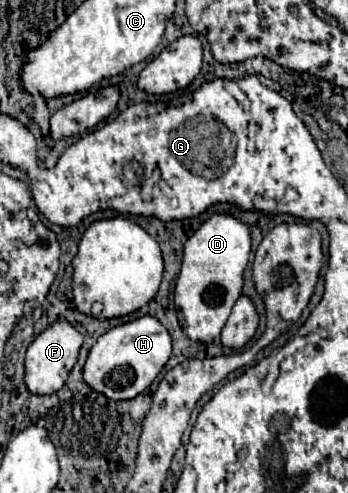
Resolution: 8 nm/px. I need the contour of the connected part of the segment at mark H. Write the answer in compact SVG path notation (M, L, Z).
M142 316L102 334L90 348L82 368L84 382L110 400L130 400L142 394L172 354L172 338L156 318Z

